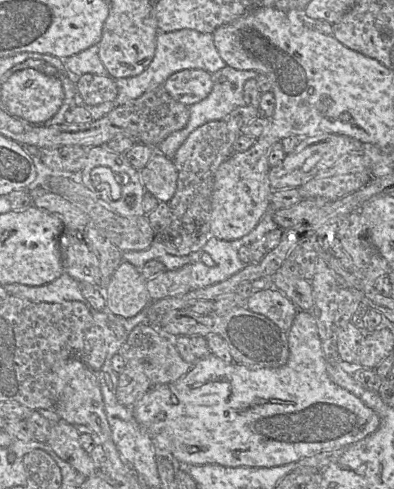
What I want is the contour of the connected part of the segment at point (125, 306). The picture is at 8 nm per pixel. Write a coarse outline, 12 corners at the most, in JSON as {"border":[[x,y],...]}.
{"border":[[126,261],[103,292],[124,318],[152,302],[140,269]]}

